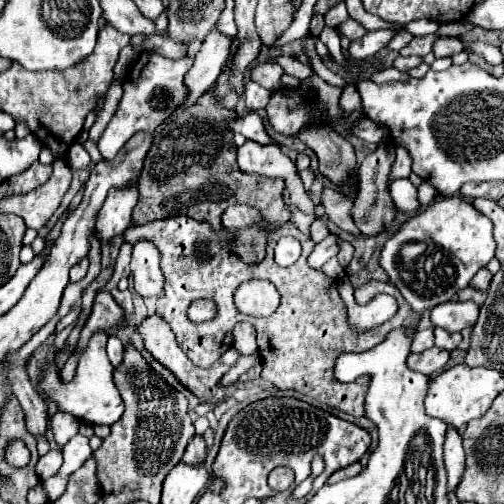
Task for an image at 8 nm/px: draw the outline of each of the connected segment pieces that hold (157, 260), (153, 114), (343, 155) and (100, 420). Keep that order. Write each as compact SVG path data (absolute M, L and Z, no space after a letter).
M137 240L131 256L133 288L143 296L159 296L163 292L165 276L161 272L161 252L149 240Z
M143 52L139 54L137 62L129 70L129 74L123 80L123 96L119 102L119 108L109 122L107 130L103 132L99 140L99 152L105 160L115 158L115 154L127 144L131 136L135 136L139 130L155 130L161 126L179 106L183 106L183 98L187 92L183 90L183 78L187 70L191 68L191 58L171 60L165 56L159 56L155 52Z
M329 124L319 126L319 130L303 130L299 140L317 154L319 172L335 186L343 186L355 174L357 160L353 146L333 132Z
M105 332L93 336L91 344L87 346L87 350L79 358L77 374L69 384L63 384L59 380L55 364L45 366L45 374L43 374L41 380L43 380L43 388L45 388L47 396L51 400L55 400L63 412L69 412L75 418L79 418L83 422L89 422L89 424L107 424L107 426L111 426L123 414L123 400L121 400L119 390L113 382L113 366L111 366L107 354L105 354L105 344L107 344L107 334Z

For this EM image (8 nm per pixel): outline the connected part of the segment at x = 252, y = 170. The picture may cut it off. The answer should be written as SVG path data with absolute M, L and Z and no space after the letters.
M247 140L237 148L237 164L247 174L261 174L269 178L285 178L291 192L291 208L301 212L313 212L313 202L305 194L303 184L295 172L295 164L275 144L257 144Z

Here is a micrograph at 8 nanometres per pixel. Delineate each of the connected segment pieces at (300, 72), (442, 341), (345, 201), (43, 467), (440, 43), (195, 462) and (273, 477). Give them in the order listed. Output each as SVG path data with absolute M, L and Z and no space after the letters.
M279 56L279 58L275 58L277 62L281 62L281 66L283 66L283 70L285 70L285 74L289 74L289 76L293 76L293 78L297 78L297 80L307 80L307 78L311 78L315 72L313 72L313 68L311 66L307 66L307 64L303 64L303 62L299 62L299 60L295 60L295 58L291 58L291 56Z
M435 328L435 346L445 350L455 350L461 344L461 332L447 332L443 328Z
M323 188L323 192L321 192L321 206L325 208L327 218L337 228L347 230L347 232L353 232L353 234L359 234L359 230L355 230L355 224L353 224L351 214L349 214L349 210L351 210L351 198L343 196L339 190Z
M49 450L45 456L41 456L37 460L37 466L35 466L35 472L39 478L49 478L49 476L55 476L59 472L63 464L63 456L61 456L61 450Z
M439 36L433 42L433 54L435 54L435 58L453 56L453 54L459 54L461 50L463 50L461 42L457 38L451 38L451 36Z
M195 436L183 454L183 462L187 462L189 466L199 466L203 458L205 458L205 442L201 436Z
M273 468L268 476L268 484L275 492L289 490L293 480L295 480L295 474L291 468Z

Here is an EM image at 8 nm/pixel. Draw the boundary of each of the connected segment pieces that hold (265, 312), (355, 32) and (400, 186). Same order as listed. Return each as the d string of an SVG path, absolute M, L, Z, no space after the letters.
M251 280L239 286L235 304L247 316L271 316L279 306L279 294L267 280Z
M349 18L341 26L337 26L337 32L341 32L343 36L347 36L349 40L355 40L355 38L359 38L359 34L365 34L367 30L363 30L363 26L359 22L355 22L353 18Z
M397 178L393 182L393 194L391 198L395 200L397 206L401 206L399 210L403 212L417 212L419 210L419 202L417 202L417 188L409 182L409 178Z

